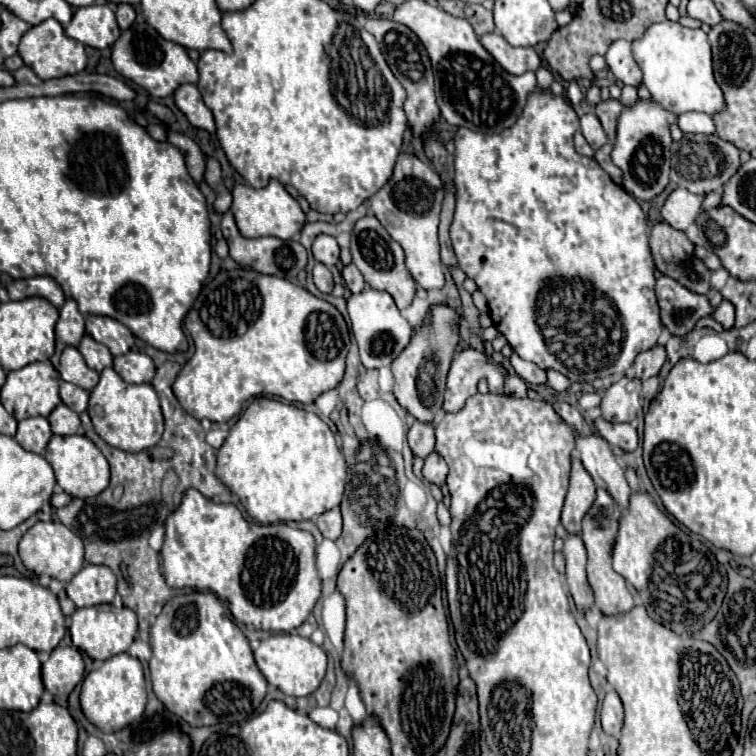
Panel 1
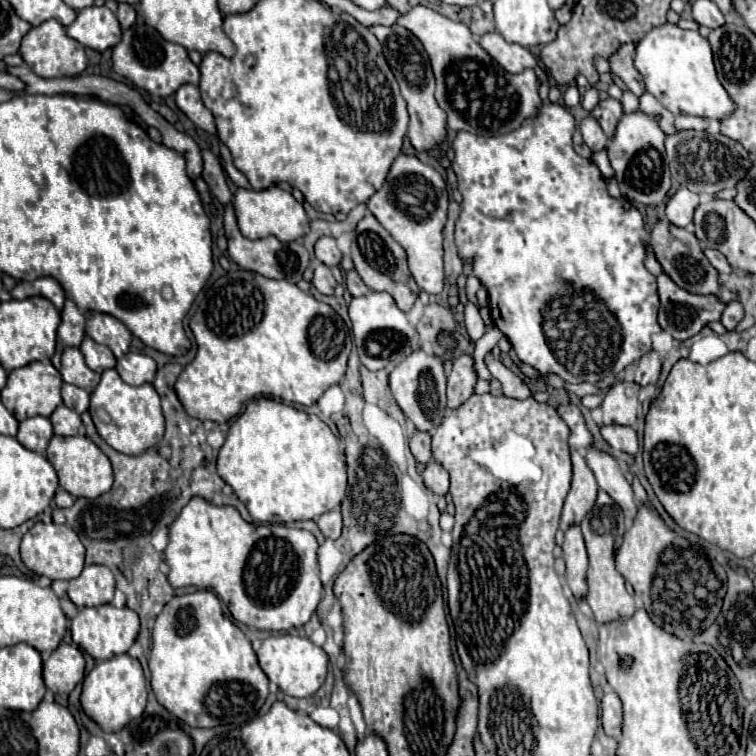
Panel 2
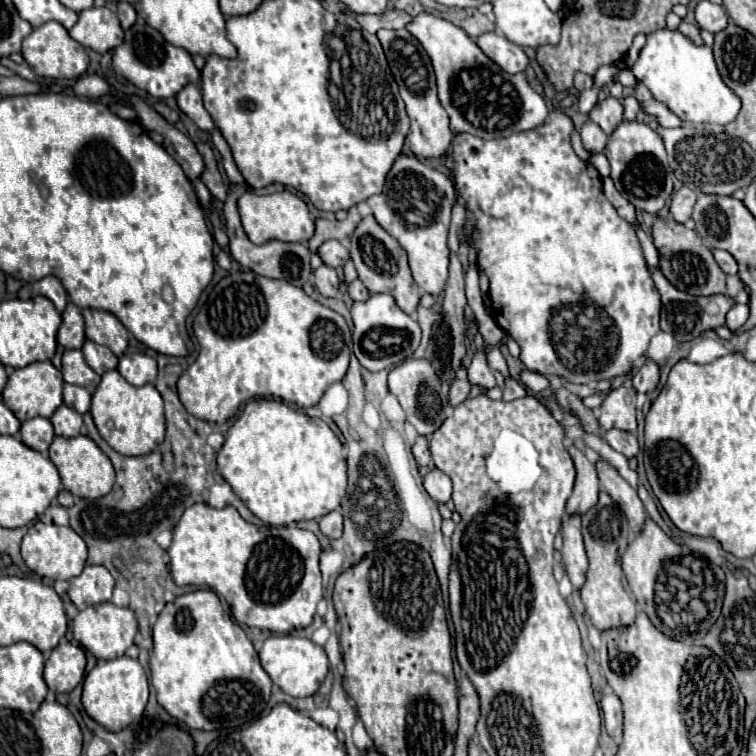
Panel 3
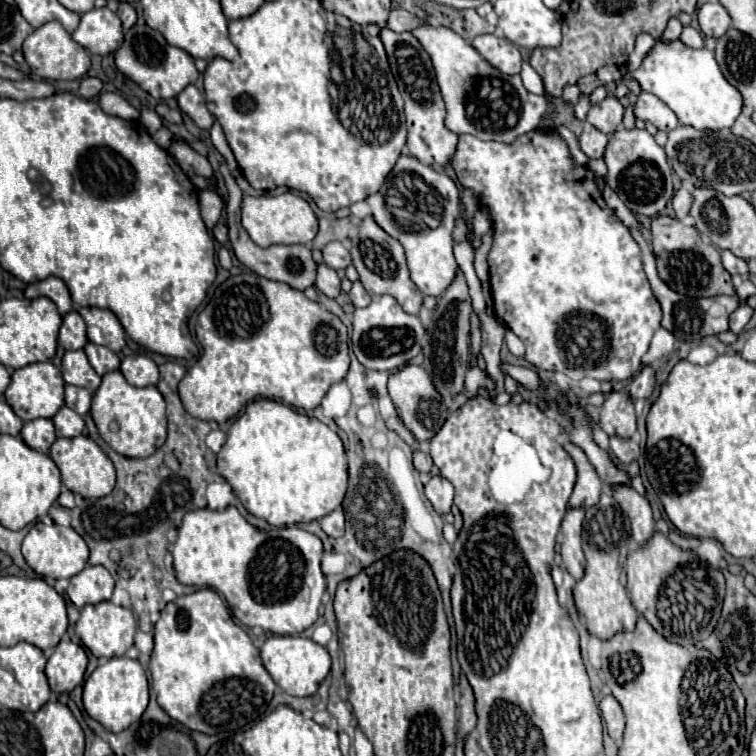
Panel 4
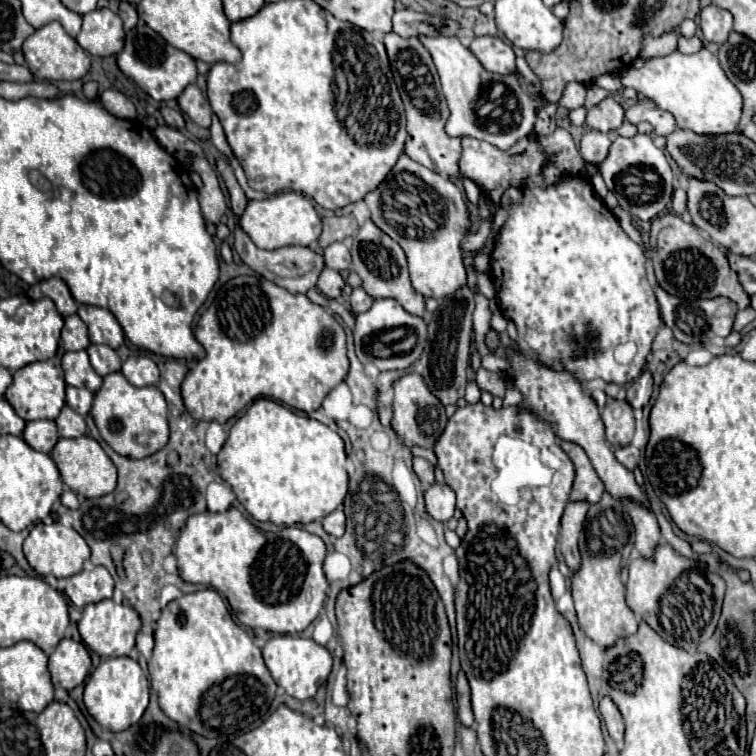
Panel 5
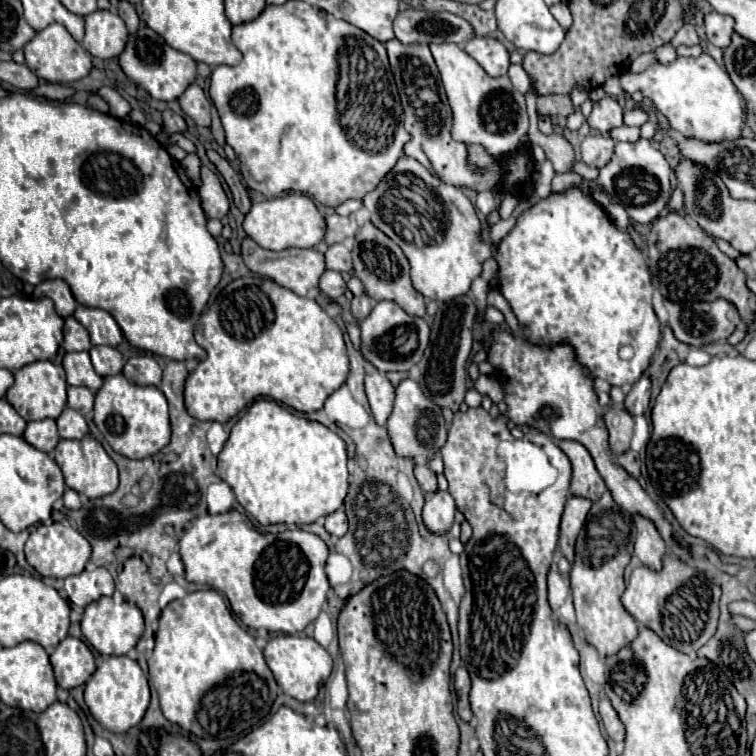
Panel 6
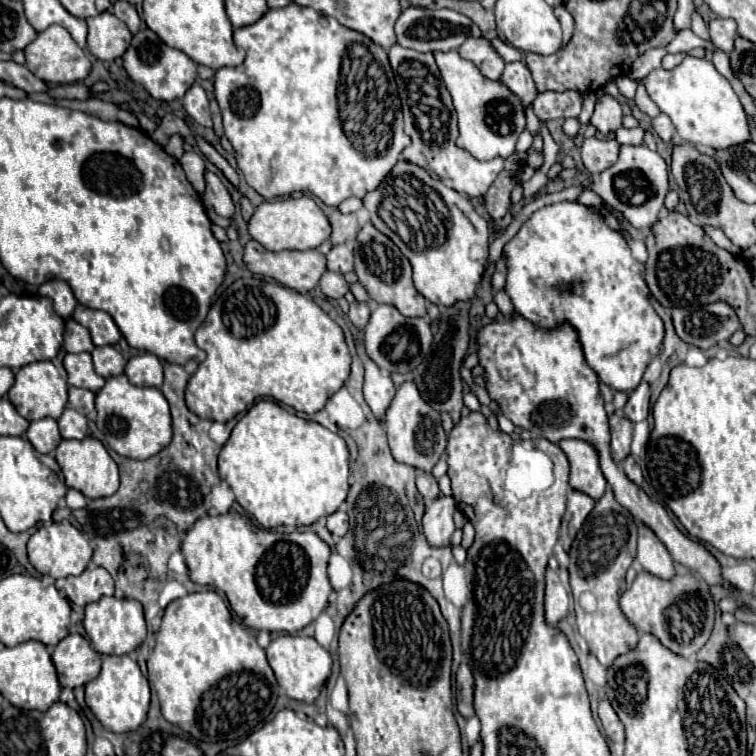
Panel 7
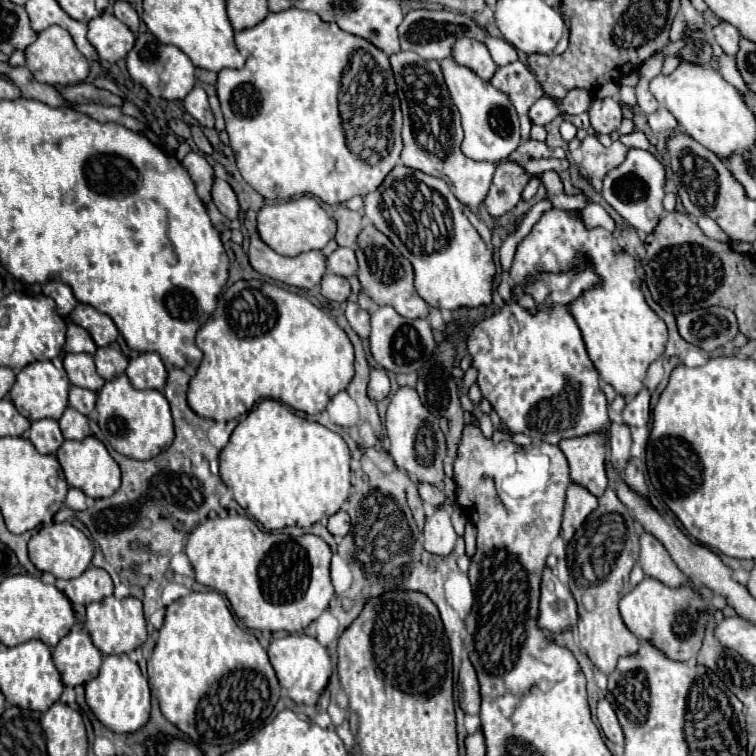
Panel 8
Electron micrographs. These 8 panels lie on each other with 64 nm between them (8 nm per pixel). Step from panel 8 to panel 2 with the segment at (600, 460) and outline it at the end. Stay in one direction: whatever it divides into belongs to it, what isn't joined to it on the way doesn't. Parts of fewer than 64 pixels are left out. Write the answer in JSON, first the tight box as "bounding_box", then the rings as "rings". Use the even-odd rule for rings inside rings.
{"bounding_box":[562,448,598,528],"rings":[[[572,448],[572,466],[574,466],[574,478],[572,478],[572,488],[568,492],[568,498],[564,502],[564,512],[562,512],[562,528],[570,524],[578,524],[588,510],[596,502],[596,492],[598,484],[594,478],[594,472],[588,468],[586,458]]]}

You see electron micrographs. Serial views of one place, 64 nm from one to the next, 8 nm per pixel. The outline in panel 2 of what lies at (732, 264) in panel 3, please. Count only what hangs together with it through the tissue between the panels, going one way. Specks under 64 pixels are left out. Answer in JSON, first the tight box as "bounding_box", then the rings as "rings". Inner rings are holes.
{"bounding_box":[704,248,732,274],"rings":[[[706,248],[704,252],[706,252],[710,264],[712,264],[718,272],[722,272],[722,274],[730,274],[730,272],[732,272],[732,266],[728,264],[728,260],[726,260],[726,256],[724,256],[722,252],[716,252],[716,250],[710,250],[710,248]]]}

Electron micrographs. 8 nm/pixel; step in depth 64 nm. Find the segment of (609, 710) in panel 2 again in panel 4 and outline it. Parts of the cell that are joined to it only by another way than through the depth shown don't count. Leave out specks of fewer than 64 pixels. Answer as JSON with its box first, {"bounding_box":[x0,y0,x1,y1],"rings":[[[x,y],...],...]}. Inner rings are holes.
{"bounding_box":[600,696,624,742],"rings":[[[606,696],[602,702],[600,702],[600,712],[602,712],[602,718],[606,720],[606,728],[608,728],[608,734],[614,742],[622,742],[622,734],[624,734],[624,714],[622,714],[622,708],[620,704],[616,702],[614,696]]]}

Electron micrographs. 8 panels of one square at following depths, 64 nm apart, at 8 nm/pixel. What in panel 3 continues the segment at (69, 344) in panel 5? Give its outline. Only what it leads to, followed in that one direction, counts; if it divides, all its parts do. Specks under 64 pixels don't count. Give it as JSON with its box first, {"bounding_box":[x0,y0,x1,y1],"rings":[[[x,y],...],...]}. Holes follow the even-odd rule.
{"bounding_box":[58,302,86,348],"rings":[[[72,302],[62,312],[62,326],[58,330],[58,342],[64,348],[82,348],[82,344],[86,342],[84,318],[80,314],[80,308],[74,306]]]}

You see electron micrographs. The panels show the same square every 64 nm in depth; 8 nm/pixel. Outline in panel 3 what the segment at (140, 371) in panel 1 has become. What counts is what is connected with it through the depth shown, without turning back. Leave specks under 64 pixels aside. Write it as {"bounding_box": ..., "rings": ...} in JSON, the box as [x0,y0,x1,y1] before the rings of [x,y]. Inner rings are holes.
{"bounding_box":[118,354,156,386],"rings":[[[126,354],[120,358],[118,372],[132,384],[132,386],[144,386],[156,382],[156,360],[146,354]]]}

